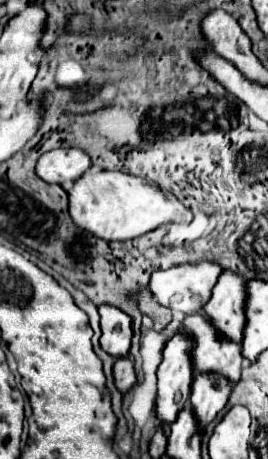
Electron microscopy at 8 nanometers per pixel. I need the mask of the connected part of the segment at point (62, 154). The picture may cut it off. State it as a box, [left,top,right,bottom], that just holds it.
[37,149,91,183]

